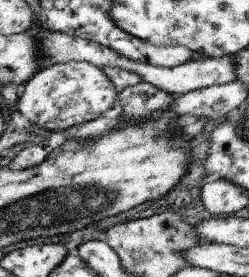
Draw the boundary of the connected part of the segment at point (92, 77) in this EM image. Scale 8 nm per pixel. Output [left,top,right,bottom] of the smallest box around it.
[18,62,118,135]

